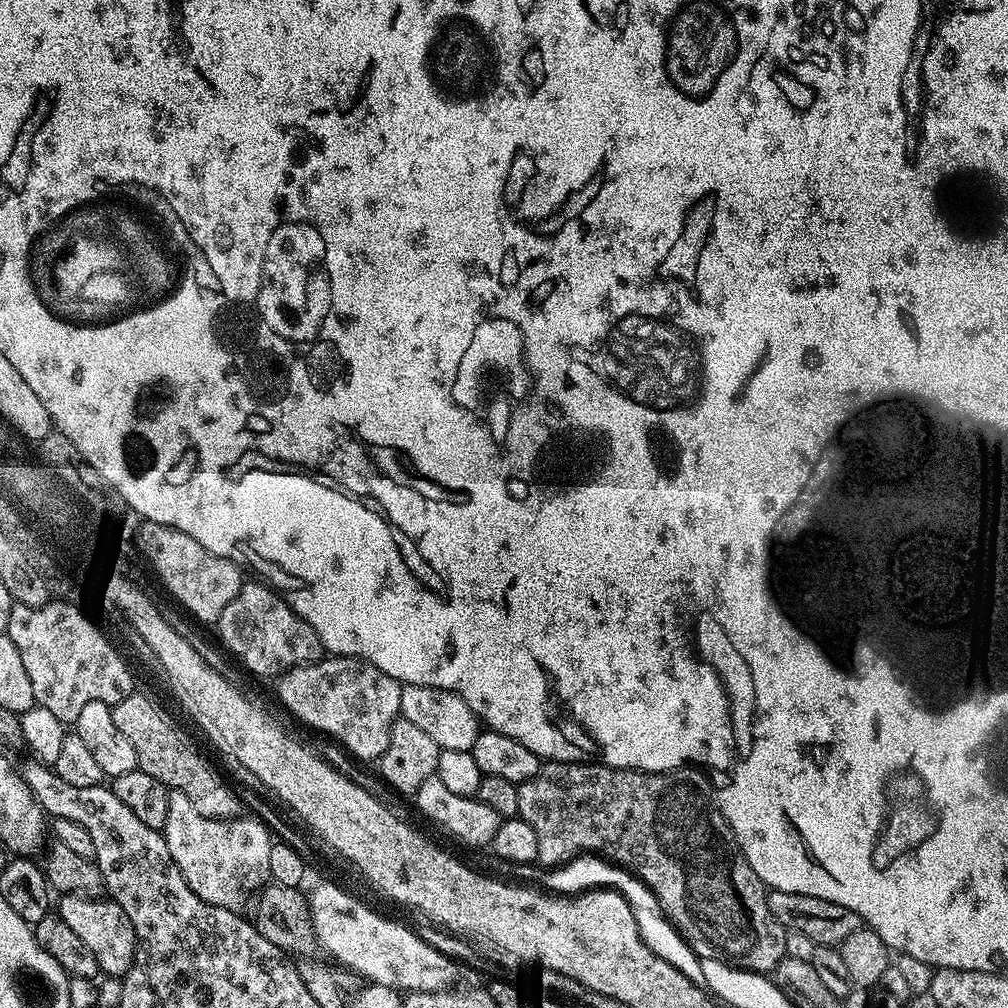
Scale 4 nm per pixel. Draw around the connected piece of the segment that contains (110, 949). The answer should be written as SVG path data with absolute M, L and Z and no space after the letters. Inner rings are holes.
M64 894L58 900L58 915L66 926L70 926L70 930L74 930L74 934L78 934L78 938L82 938L82 942L86 942L94 958L98 958L98 966L105 977L125 976L136 957L136 931L134 922L126 918L126 910L122 910L122 906L110 898Z

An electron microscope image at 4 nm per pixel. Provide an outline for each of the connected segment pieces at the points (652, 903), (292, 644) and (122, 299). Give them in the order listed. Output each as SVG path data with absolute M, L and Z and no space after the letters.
M595 854L576 856L569 864L561 864L558 868L550 868L541 873L540 880L545 884L541 885L552 894L583 894L589 890L599 889L600 880L608 880L607 887L619 892L632 907L640 937L646 942L646 946L650 946L650 950L654 950L654 954L662 958L662 962L670 962L673 973L690 978L690 982L694 982L696 988L707 989L706 977L702 974L702 960L680 937L680 931L665 918L652 891L632 873Z
M264 582L256 583L260 584L241 583L234 602L222 610L218 621L219 643L229 653L232 651L256 676L279 678L300 664L312 664L321 659L324 647L318 634L314 634L277 589Z
M105 186L98 190L98 198L90 204L82 207L74 207L61 213L60 217L54 222L39 223L37 233L31 234L32 238L28 241L28 252L26 254L26 270L29 272L30 286L38 294L38 302L44 311L48 312L54 320L62 324L74 324L78 329L83 329L84 324L94 324L95 329L108 328L114 326L114 320L124 312L120 304L128 304L134 308L150 308L156 310L160 304L165 304L168 300L176 299L176 295L185 289L185 281L190 281L190 268L194 266L194 253L191 244L182 235L181 229L176 223L174 212L163 202L157 202L151 195L137 190L132 186Z

